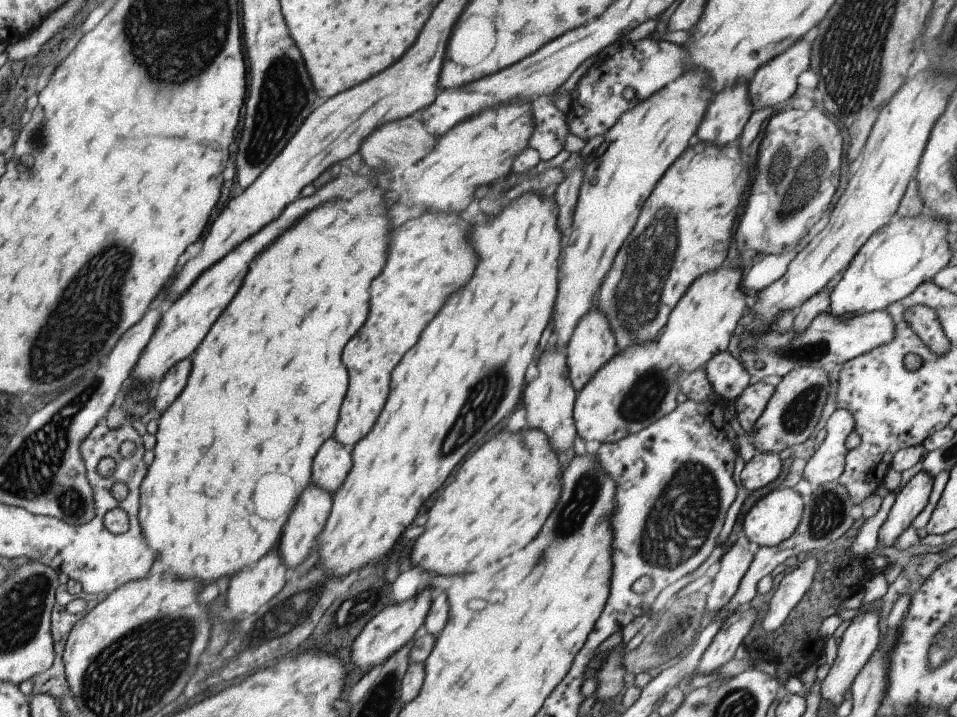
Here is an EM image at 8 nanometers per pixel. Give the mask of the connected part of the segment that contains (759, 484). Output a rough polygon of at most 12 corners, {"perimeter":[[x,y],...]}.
{"perimeter":[[757,451],[739,474],[749,493],[779,476],[778,453]]}

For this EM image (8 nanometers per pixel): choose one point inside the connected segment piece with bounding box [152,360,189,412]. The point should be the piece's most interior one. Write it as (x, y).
(167, 389)

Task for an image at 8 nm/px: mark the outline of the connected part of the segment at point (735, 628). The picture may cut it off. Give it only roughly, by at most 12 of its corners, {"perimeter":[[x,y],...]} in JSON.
{"perimeter":[[755,609],[727,615],[703,651],[696,672],[732,659],[755,622]]}

